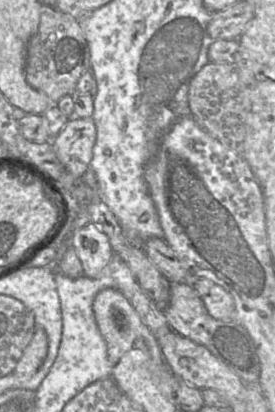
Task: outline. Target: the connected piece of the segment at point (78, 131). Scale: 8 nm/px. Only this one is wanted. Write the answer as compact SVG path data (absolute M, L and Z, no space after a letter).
M69 117L65 127L51 139L51 145L67 173L80 179L91 162L95 141L92 118Z

